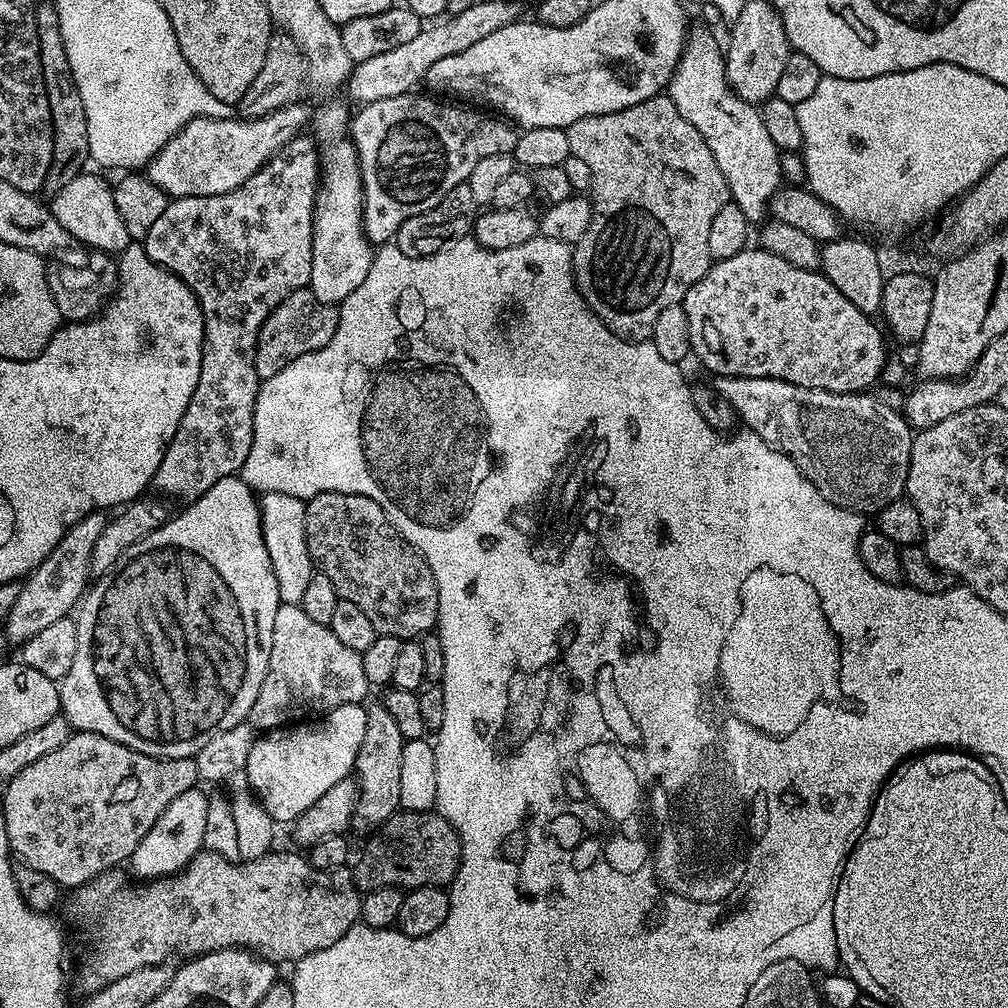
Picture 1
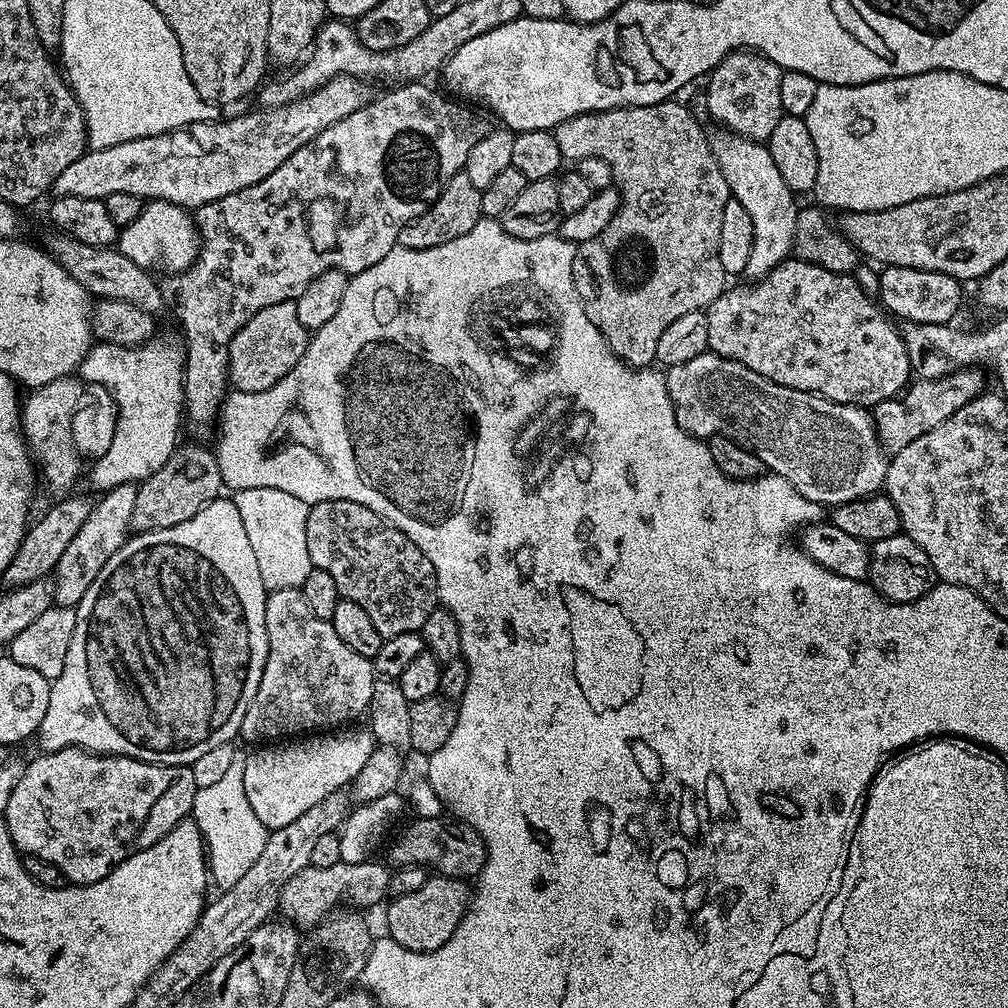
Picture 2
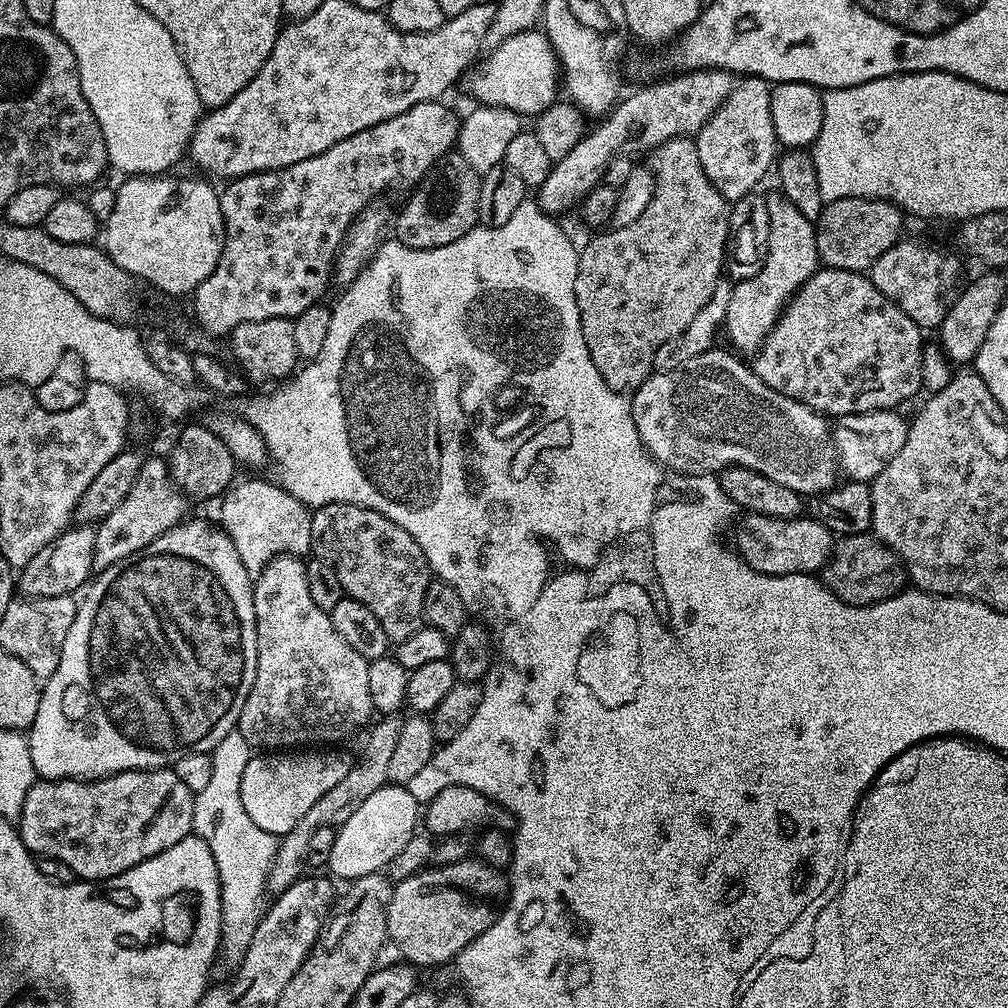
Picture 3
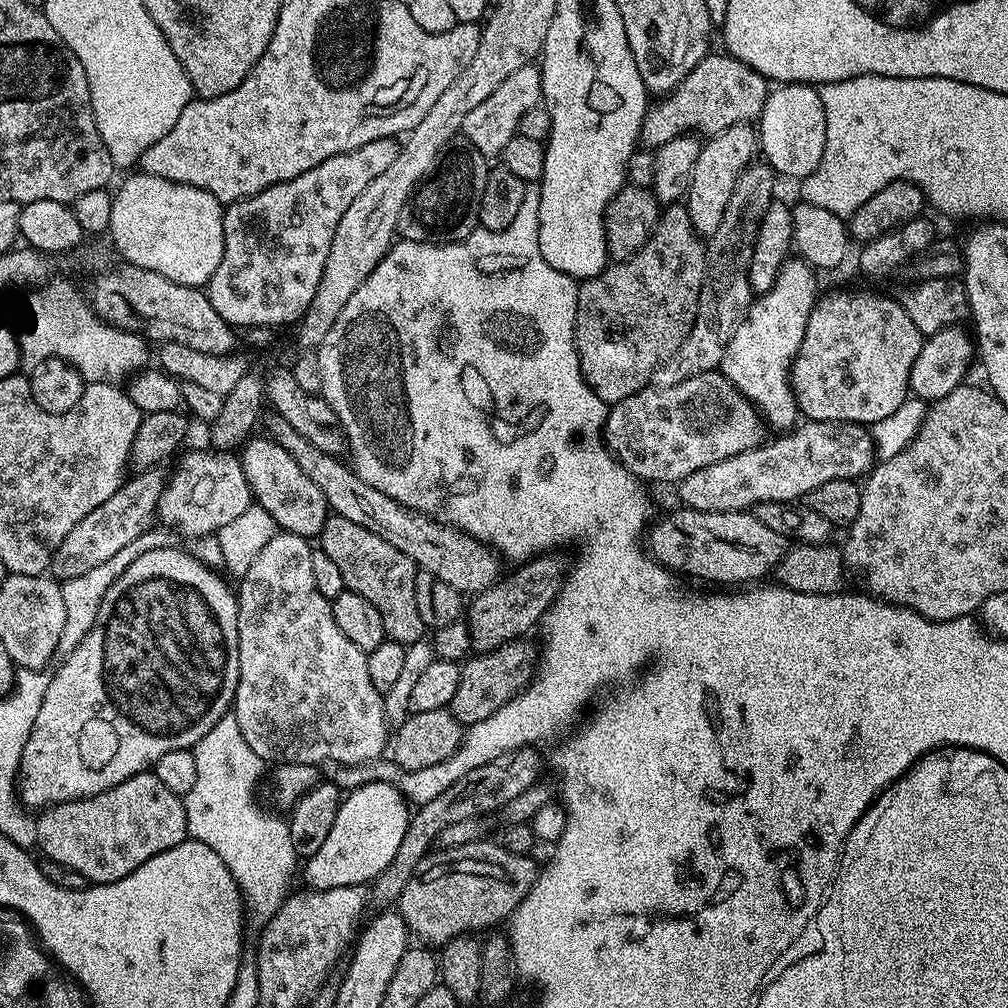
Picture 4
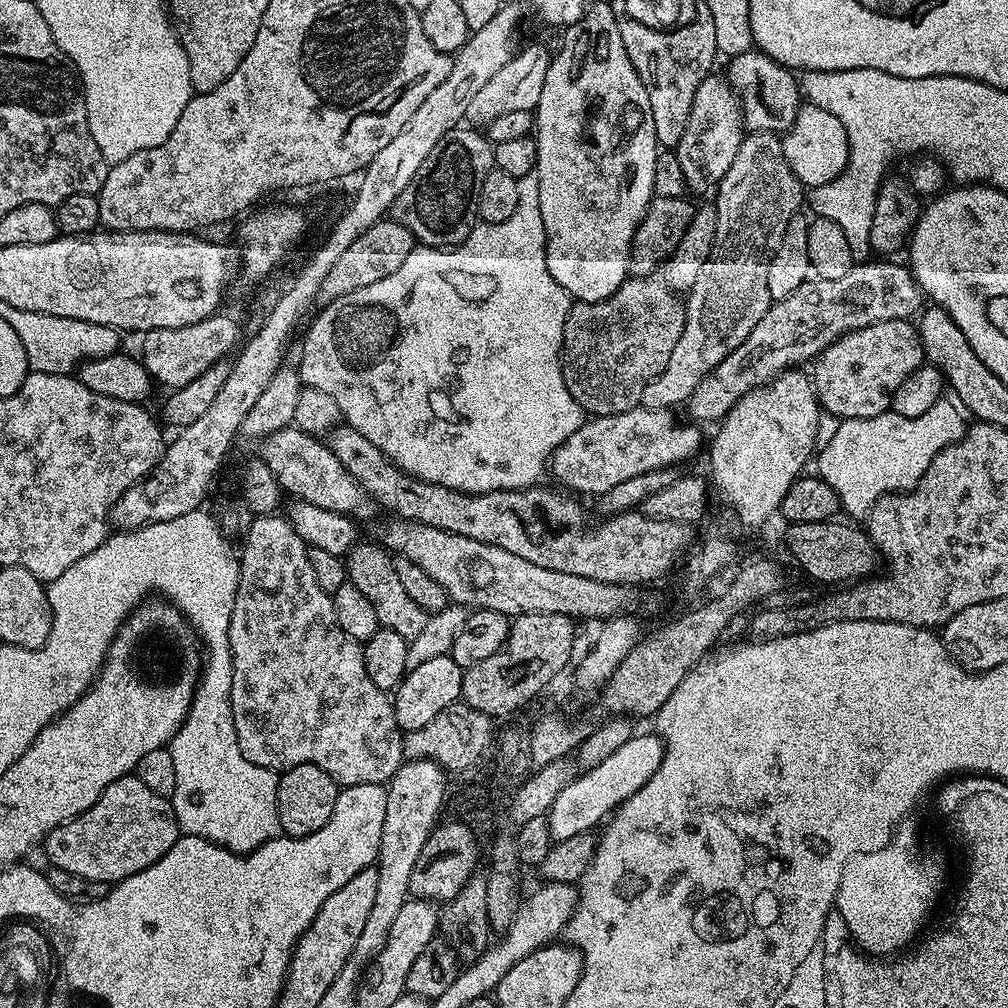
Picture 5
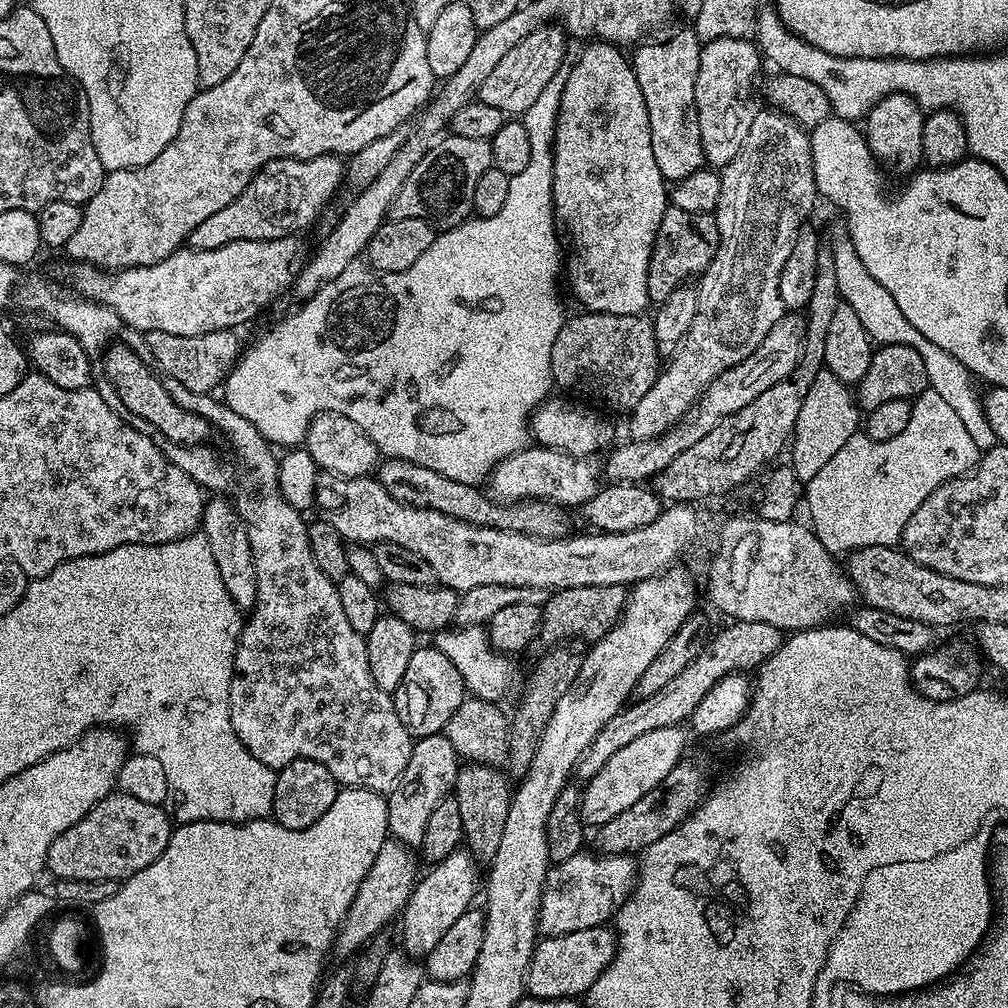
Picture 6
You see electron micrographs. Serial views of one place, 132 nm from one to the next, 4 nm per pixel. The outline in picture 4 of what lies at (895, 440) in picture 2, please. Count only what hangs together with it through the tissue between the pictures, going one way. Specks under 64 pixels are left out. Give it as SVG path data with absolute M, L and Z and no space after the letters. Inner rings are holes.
M804 420L787 434L777 436L777 440L769 439L759 448L748 448L742 454L714 462L714 466L694 470L694 474L679 481L679 503L707 512L742 512L758 504L796 502L822 482L863 477L878 456L871 431L862 424Z

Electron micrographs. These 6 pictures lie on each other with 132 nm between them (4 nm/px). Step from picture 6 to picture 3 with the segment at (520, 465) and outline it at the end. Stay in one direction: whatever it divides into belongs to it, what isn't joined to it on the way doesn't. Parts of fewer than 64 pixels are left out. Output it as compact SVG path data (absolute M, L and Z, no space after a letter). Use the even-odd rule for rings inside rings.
M709 350L698 354L669 372L653 371L652 375L647 376L644 380L644 385L631 393L632 417L634 426L638 426L638 438L644 441L644 448L656 459L656 463L668 470L673 468L674 471L680 472L679 474L718 474L723 468L749 468L755 472L761 472L766 478L770 478L782 486L790 486L790 490L801 494L815 494L836 487L838 461L834 455L829 421L810 406L806 406L786 394L778 394L778 390L770 390L770 386L766 386L766 382L762 382L762 378L758 378L747 363L743 364L740 361L743 359L739 355L733 354L731 351L728 351L729 353L716 351Z

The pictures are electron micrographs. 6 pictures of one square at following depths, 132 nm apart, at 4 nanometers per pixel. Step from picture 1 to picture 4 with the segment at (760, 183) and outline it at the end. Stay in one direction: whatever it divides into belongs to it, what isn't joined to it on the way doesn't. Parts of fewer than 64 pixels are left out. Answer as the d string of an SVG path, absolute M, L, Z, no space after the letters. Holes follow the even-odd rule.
M789 258L785 260L774 286L770 286L770 290L759 293L748 307L748 313L744 315L742 322L734 330L734 334L726 346L726 354L719 366L719 371L723 372L726 379L753 404L757 413L766 421L769 429L788 430L798 420L796 396L792 392L790 373L794 358L802 346L802 334L806 334L806 322L818 299L815 275L817 276L817 273L813 267L804 259Z

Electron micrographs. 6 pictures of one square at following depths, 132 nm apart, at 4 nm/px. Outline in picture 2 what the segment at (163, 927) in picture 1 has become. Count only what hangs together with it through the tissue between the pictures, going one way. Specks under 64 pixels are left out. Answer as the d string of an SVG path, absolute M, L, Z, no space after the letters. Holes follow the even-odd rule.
M369 858L357 864L339 863L334 866L318 866L303 868L286 886L280 895L279 911L297 929L311 930L331 916L341 906L352 910L372 908L380 899L388 896L389 869L383 863L375 864L375 859Z

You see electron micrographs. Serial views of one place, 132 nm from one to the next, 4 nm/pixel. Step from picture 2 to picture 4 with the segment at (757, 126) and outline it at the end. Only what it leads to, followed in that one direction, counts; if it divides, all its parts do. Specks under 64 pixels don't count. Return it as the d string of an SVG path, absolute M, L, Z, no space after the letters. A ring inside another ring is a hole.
M739 124L722 130L711 138L705 139L700 146L698 162L694 164L694 174L688 187L686 207L690 222L701 237L710 238L722 223L722 214L738 178L747 170L758 156L758 132L752 124Z

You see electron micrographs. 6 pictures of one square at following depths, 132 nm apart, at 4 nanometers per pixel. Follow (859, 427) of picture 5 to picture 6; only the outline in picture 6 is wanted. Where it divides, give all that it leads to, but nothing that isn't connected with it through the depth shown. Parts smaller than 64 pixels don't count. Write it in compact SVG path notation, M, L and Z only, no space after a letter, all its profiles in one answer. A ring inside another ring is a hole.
M928 392L922 396L915 399L913 403L913 410L911 414L911 420L909 425L906 426L901 433L897 434L895 437L884 440L870 439L867 433L857 432L853 435L844 447L838 451L836 455L829 460L825 466L817 472L814 478L810 479L808 483L805 483L805 499L804 504L810 514L809 521L813 526L816 533L816 537L822 542L822 546L826 550L835 556L842 556L845 554L850 554L859 548L865 548L866 546L874 545L897 545L902 539L906 526L906 522L910 520L910 515L914 514L915 510L918 510L918 506L922 504L929 497L929 494L938 488L938 486L944 484L948 480L953 480L953 478L962 476L968 471L972 471L976 467L977 461L980 459L982 451L976 446L971 435L969 435L965 424L958 417L956 410L951 408L942 396Z

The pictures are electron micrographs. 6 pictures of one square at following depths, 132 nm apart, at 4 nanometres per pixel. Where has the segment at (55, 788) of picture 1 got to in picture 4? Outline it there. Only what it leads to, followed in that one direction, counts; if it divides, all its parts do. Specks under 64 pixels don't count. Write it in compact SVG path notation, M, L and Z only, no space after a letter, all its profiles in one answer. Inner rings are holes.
M152 770L134 774L126 778L126 782L102 794L53 804L52 807L43 809L36 821L36 829L39 851L44 851L43 855L47 859L62 862L62 866L70 870L78 870L78 874L82 874L82 878L86 878L92 884L118 882L118 878L126 878L131 872L138 870L142 862L178 846L190 836L183 799L174 794L174 790L166 787L162 778L158 778Z

